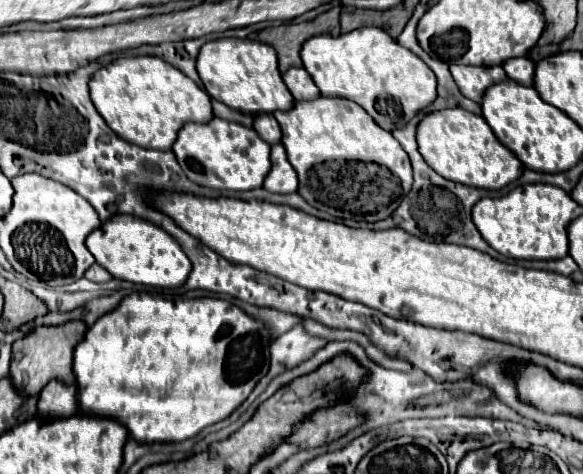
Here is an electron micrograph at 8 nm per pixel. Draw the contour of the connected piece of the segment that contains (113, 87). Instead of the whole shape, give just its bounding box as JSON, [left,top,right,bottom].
[89,56,213,150]

